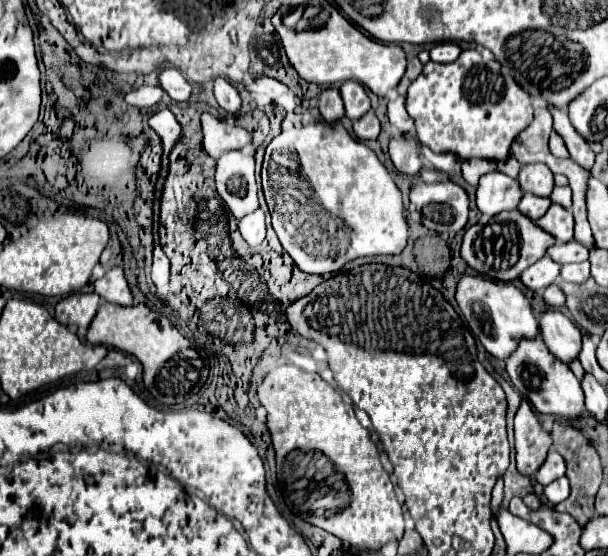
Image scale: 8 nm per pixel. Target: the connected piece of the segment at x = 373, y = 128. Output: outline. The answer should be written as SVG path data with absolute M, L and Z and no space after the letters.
M367 112L363 118L353 122L353 132L359 140L375 140L379 136L379 120L373 112Z

